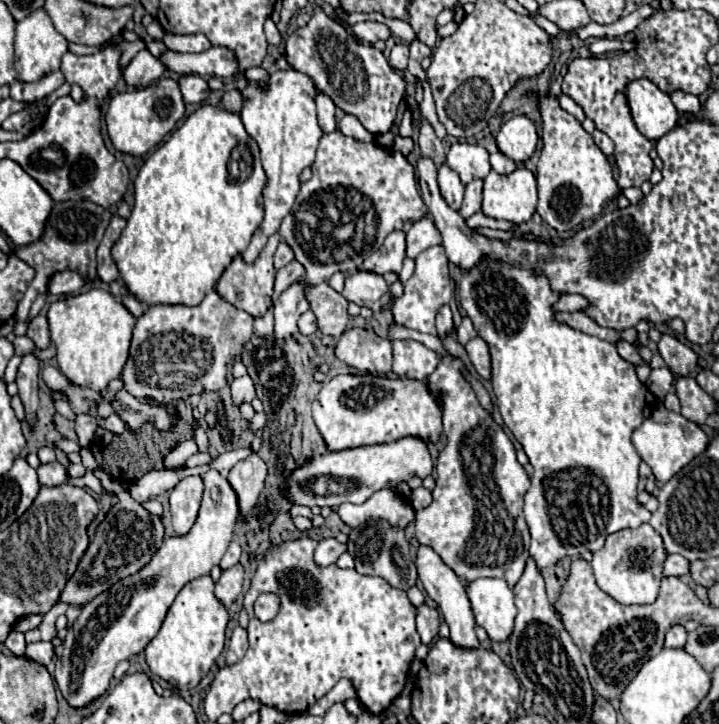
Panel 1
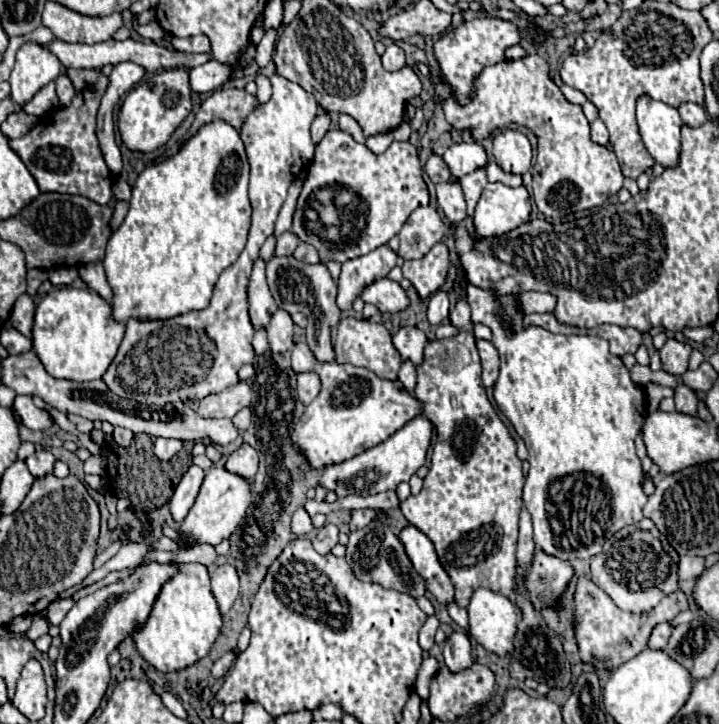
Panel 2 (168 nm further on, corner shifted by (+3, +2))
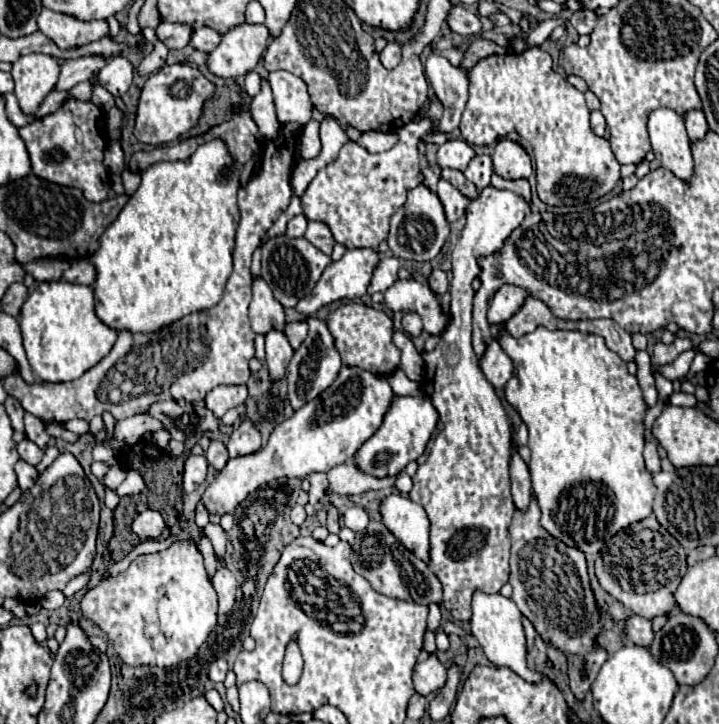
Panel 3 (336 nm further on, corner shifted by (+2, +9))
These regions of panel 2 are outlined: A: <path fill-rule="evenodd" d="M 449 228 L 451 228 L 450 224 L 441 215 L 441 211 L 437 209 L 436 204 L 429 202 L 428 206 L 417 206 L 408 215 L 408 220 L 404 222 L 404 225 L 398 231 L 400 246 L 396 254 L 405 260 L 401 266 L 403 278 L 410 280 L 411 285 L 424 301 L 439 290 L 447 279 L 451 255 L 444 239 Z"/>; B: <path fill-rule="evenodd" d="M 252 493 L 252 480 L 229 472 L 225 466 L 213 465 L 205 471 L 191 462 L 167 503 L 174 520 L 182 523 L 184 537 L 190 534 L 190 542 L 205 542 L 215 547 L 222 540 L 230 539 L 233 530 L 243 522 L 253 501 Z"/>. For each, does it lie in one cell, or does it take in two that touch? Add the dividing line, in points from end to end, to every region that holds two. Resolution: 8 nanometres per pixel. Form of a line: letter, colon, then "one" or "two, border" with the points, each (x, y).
A: two, border (443, 240), (436, 243), (422, 257), (405, 261)
B: two, border (205, 471), (204, 479), (197, 495), (182, 522)

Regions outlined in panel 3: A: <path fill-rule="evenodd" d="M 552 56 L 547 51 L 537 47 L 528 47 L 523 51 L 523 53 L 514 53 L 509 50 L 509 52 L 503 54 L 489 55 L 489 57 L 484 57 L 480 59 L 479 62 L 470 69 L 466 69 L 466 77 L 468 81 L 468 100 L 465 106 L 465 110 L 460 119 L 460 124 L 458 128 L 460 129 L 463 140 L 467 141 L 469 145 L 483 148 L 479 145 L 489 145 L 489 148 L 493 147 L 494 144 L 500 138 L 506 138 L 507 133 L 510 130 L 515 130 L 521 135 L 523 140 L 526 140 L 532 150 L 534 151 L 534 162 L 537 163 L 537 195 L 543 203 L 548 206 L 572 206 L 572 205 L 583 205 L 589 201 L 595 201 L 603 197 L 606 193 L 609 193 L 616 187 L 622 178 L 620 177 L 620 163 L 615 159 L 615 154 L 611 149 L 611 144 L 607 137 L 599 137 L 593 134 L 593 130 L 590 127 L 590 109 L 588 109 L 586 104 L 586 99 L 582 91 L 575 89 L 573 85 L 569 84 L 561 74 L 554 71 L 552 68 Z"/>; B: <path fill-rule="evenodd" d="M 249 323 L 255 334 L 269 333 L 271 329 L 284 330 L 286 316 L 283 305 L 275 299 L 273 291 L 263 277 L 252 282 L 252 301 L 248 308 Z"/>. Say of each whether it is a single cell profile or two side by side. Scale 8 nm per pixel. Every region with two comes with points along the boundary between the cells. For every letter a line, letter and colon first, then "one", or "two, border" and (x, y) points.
A: one
B: one

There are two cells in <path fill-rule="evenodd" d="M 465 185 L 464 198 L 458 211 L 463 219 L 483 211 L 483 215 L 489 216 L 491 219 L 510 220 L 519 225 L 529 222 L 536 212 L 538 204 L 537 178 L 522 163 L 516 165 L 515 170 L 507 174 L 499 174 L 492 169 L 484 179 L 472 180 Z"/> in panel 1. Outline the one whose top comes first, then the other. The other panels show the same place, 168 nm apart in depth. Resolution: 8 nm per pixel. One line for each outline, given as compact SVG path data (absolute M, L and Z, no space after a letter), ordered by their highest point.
M522 163L516 165L513 172L499 174L490 170L484 178L482 189L482 211L483 215L496 220L510 220L519 225L529 222L536 212L538 204L537 178L531 170L528 170Z
M484 179L472 180L465 185L464 198L458 211L463 219L470 218L470 216L482 211L482 189L484 186Z

